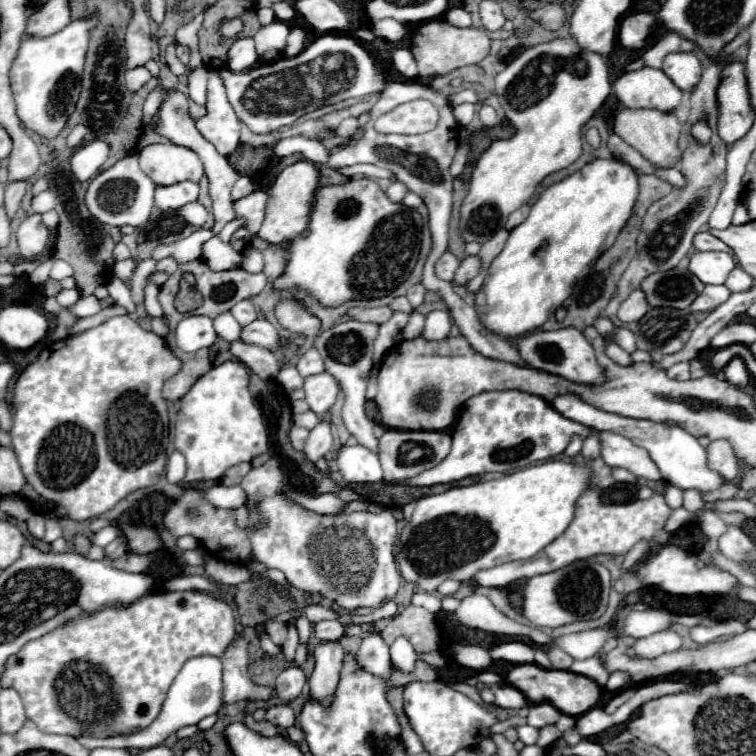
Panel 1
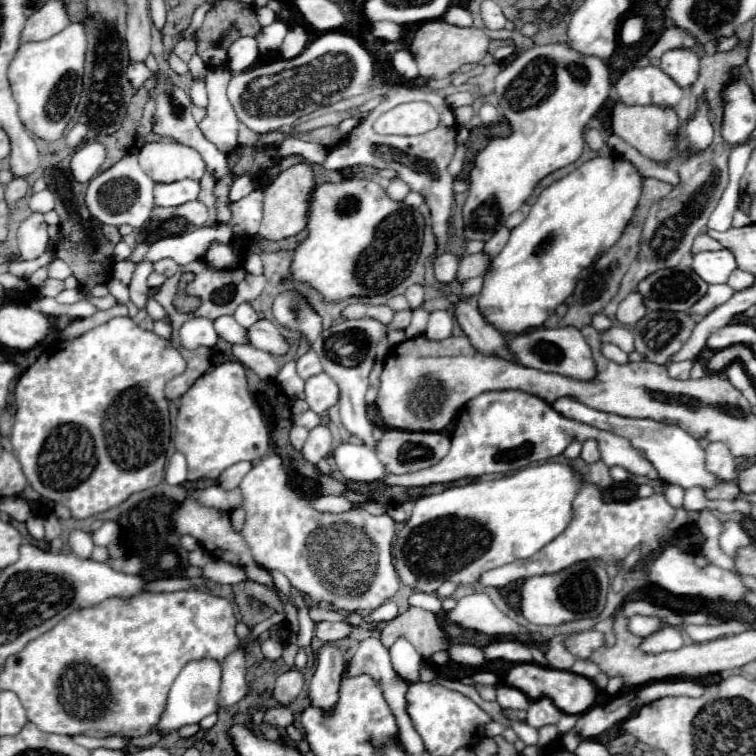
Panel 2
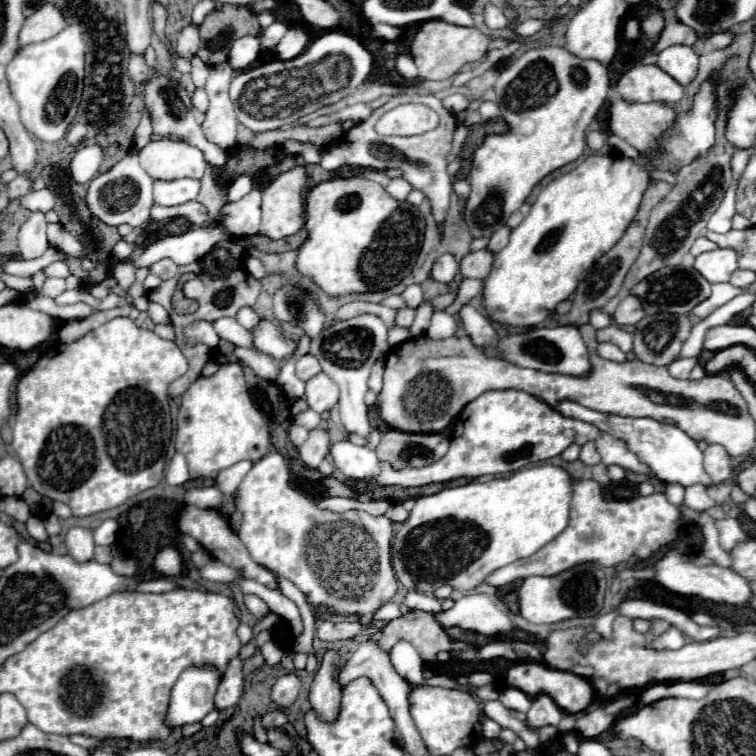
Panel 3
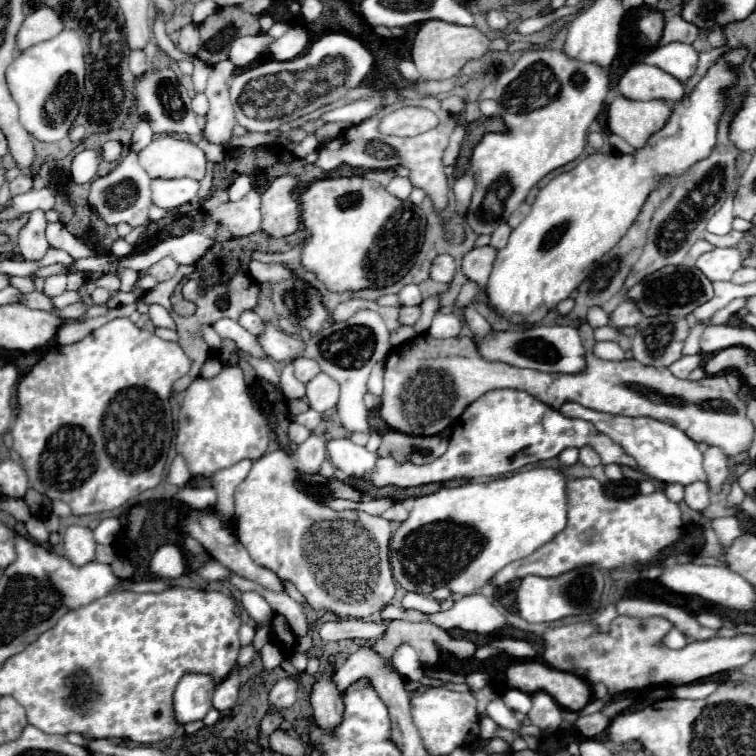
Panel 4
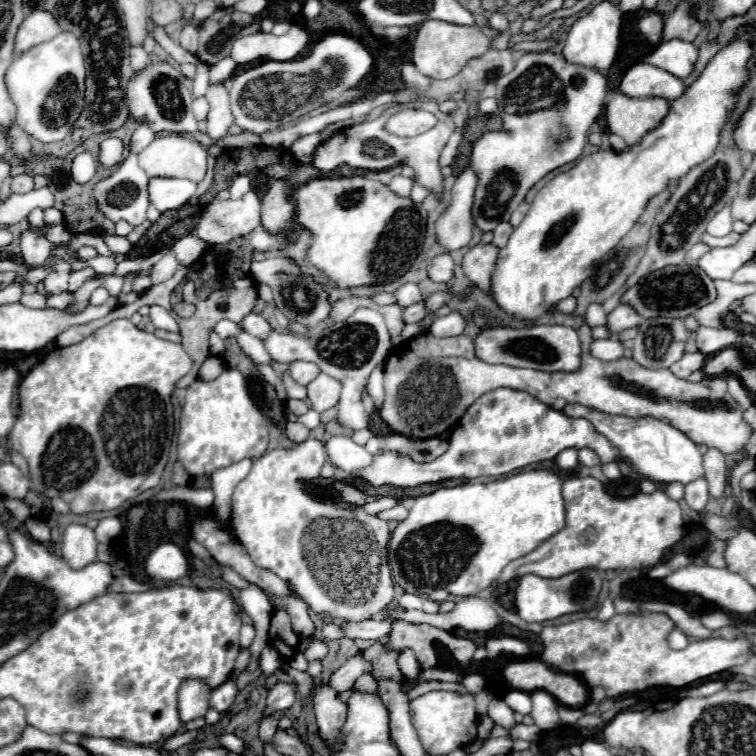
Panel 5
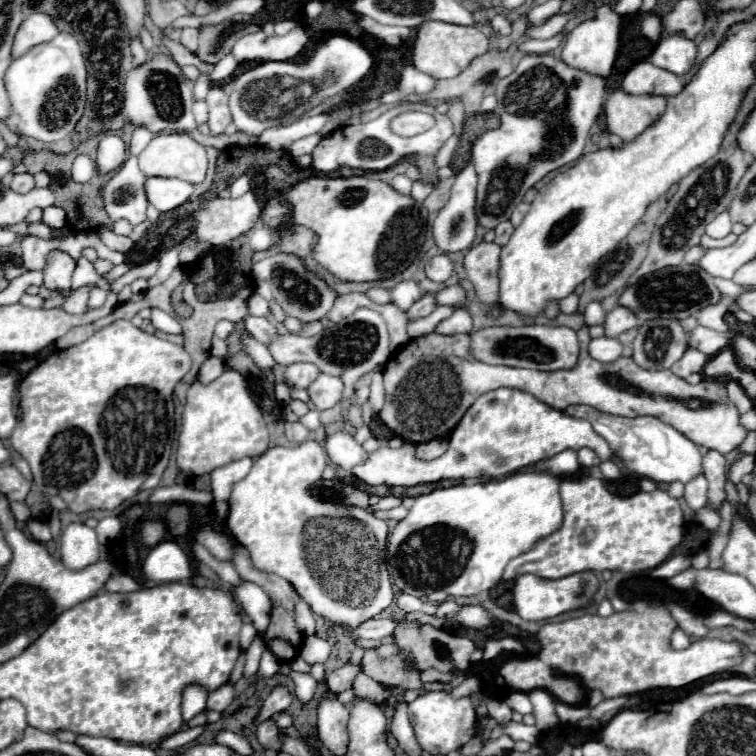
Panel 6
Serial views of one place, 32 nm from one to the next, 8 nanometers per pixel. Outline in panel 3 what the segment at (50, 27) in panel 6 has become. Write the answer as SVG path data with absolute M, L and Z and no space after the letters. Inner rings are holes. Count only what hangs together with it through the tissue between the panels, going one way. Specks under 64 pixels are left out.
M46 2L40 10L36 10L32 16L26 18L24 28L20 32L20 46L48 40L56 36L60 30L64 30L66 26L68 24L62 10L56 4Z

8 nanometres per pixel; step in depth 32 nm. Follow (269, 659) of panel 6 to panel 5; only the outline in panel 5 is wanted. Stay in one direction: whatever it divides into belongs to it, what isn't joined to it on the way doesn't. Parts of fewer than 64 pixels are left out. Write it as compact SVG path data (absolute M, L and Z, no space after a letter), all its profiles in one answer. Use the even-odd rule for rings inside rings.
M268 644L264 650L262 650L262 656L260 656L260 668L266 676L270 676L272 672L276 672L276 668L282 666L282 656L276 652L276 648L272 644Z

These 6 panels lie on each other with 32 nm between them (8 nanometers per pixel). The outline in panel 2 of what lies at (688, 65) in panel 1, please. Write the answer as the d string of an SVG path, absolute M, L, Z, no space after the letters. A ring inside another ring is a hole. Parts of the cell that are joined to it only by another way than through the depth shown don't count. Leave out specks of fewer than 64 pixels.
M670 50L662 56L660 68L680 86L688 88L696 82L700 72L698 56L692 50Z

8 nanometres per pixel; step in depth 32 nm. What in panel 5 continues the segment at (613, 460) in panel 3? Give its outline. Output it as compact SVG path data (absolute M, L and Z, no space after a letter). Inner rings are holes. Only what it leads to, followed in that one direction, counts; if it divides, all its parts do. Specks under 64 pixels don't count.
M498 388L480 396L460 418L454 434L450 436L450 448L436 460L428 464L416 464L408 456L398 456L396 452L378 452L372 466L360 472L360 478L372 486L420 486L426 482L442 482L452 478L500 478L512 474L528 464L542 460L552 460L566 448L592 448L602 464L624 460L620 450L614 448L606 436L598 434L588 420L578 420L564 416L560 410L554 410L528 392Z

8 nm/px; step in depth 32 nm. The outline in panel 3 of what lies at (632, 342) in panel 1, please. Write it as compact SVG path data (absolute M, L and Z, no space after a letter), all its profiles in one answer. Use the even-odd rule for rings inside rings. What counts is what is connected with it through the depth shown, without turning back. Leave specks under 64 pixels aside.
M614 324L598 330L598 342L614 342L624 352L632 350L632 334L626 332L624 328L620 328L620 326L614 326Z

